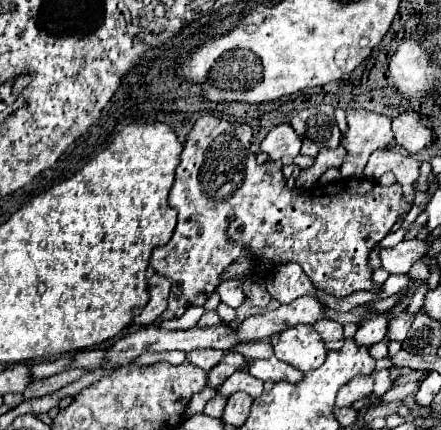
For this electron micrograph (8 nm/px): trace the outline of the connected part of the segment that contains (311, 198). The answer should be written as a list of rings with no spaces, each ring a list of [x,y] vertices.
[[[213,115],[197,119],[187,135],[187,143],[181,151],[181,163],[175,171],[175,183],[169,193],[169,205],[179,213],[179,221],[173,239],[167,245],[157,247],[149,261],[155,273],[171,279],[173,283],[167,311],[161,315],[163,319],[177,319],[187,307],[203,305],[221,283],[225,269],[239,257],[251,257],[255,275],[263,275],[263,269],[271,275],[279,265],[301,261],[301,267],[313,281],[315,289],[335,297],[345,297],[361,289],[379,291],[379,287],[371,283],[367,255],[373,245],[391,231],[397,219],[407,215],[411,209],[411,205],[403,199],[401,185],[393,183],[383,187],[369,179],[341,179],[337,183],[309,189],[307,193],[297,187],[289,191],[281,173],[283,163],[257,163],[255,153],[249,149],[251,137],[253,129],[249,125],[231,123]]]

